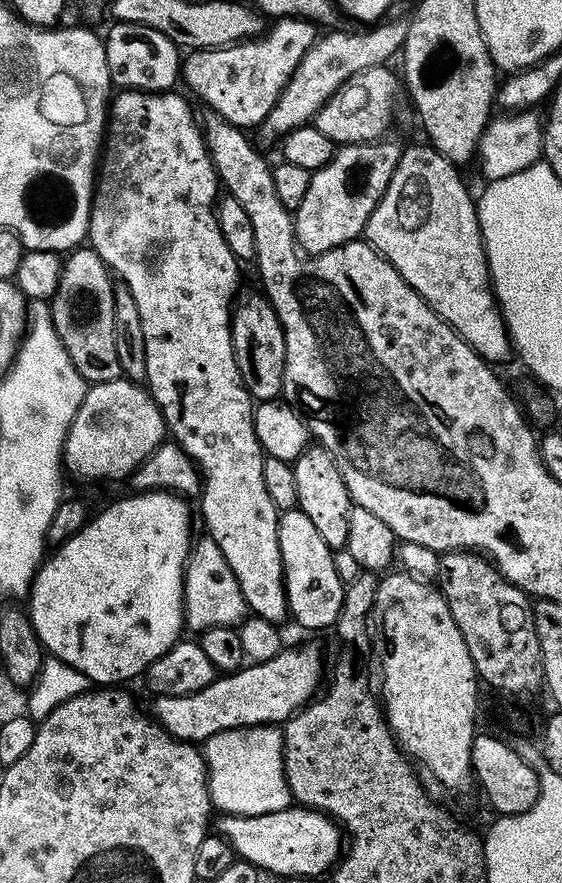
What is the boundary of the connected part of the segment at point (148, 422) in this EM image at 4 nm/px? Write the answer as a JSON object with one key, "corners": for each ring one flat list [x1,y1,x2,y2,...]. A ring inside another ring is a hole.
{"corners":[[127,378,92,384,64,439,62,464,84,480,127,481,134,469,165,440,164,415,151,391]]}

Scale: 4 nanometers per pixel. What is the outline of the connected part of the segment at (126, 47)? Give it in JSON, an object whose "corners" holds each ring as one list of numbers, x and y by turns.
{"corners":[[115,21,103,37,106,62,112,84,120,90,166,92,177,87,182,76,182,52,162,30,138,22]]}

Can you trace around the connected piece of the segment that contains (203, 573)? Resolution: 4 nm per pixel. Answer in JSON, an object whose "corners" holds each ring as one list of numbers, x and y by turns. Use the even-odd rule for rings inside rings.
{"corners":[[201,535,193,543,191,552,188,553,188,565,184,568,184,623,196,634,205,632,208,628,236,628,244,623,249,615,248,604,244,601,242,586,238,586,238,578,234,578,234,570,230,570,230,562,218,550,218,542,214,542,211,536]]}

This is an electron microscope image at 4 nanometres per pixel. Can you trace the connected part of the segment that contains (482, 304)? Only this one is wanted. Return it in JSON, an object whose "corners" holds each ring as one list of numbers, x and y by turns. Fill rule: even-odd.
{"corners":[[427,142,405,147,400,161,374,210,362,236,388,259,390,266,444,321,470,344,480,357,489,362,504,360,513,351,512,338,504,321,496,294,492,291,492,276,488,272,488,255,480,233,477,201,460,181,461,169,447,160,437,148]]}

